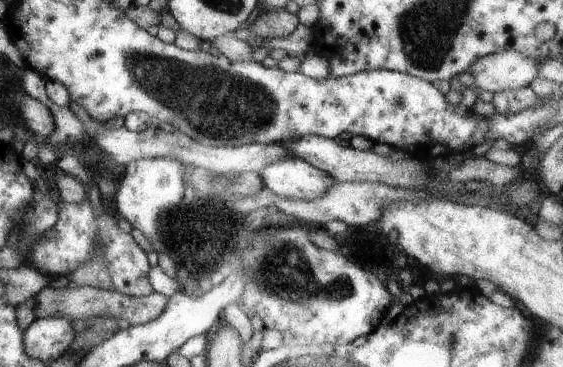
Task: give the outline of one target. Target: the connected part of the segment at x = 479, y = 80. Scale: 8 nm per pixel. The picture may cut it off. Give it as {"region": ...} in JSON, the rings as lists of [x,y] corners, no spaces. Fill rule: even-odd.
{"region":[[[507,49],[506,51],[491,53],[478,58],[473,64],[470,64],[467,72],[474,76],[474,85],[479,90],[488,90],[495,94],[498,91],[530,86],[531,81],[538,76],[539,65],[540,60],[532,59],[523,53]]]}

